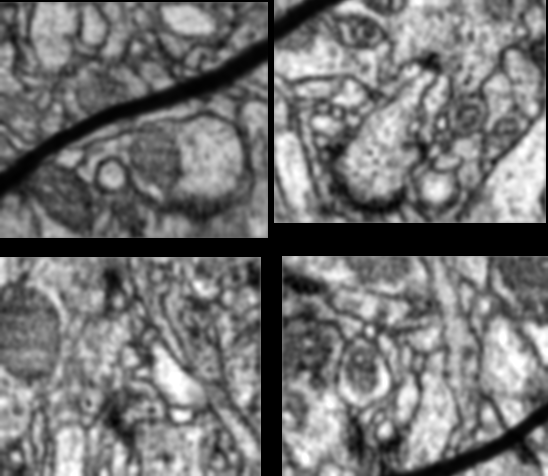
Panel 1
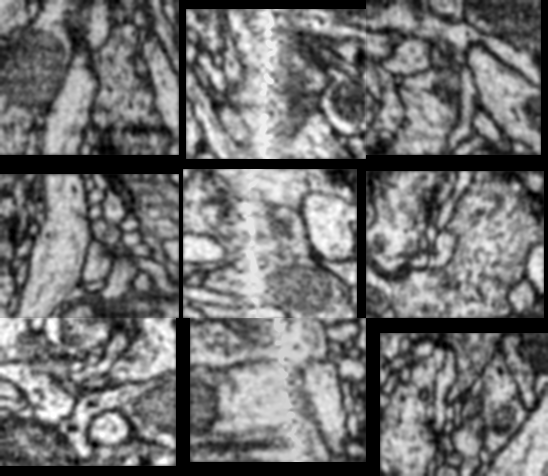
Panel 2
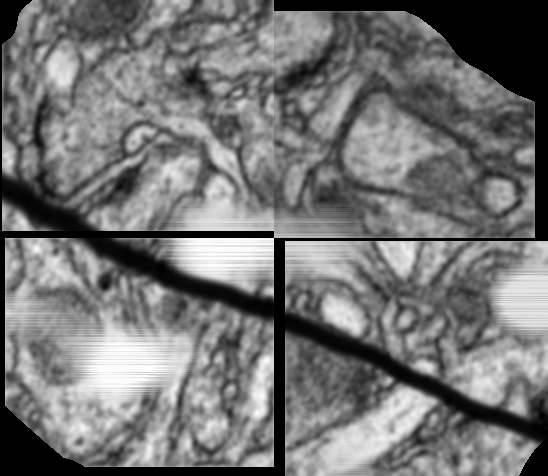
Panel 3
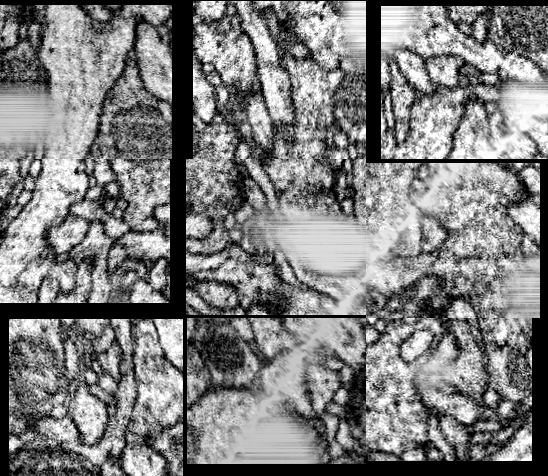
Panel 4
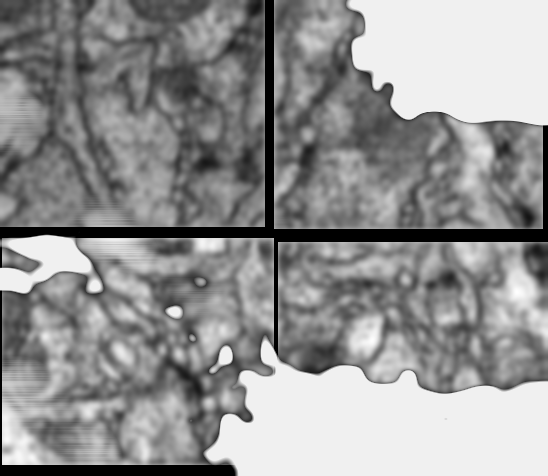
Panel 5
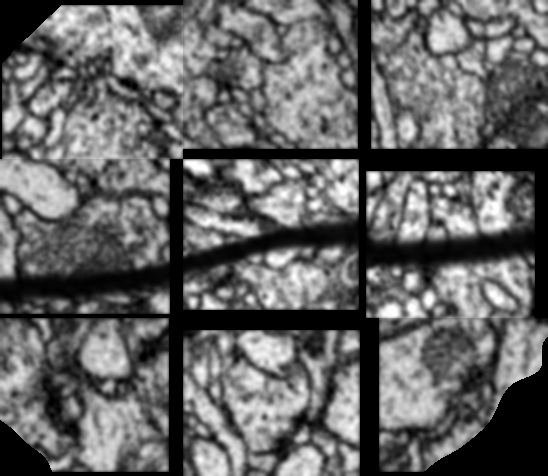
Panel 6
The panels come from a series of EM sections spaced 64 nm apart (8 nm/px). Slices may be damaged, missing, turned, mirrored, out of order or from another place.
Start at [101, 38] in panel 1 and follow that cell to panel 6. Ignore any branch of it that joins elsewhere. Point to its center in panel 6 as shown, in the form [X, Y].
[104, 352]

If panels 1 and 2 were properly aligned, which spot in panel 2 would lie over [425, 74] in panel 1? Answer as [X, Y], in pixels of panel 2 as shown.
[434, 354]

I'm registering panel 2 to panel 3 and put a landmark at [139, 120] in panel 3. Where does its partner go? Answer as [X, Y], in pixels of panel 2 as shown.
[449, 264]

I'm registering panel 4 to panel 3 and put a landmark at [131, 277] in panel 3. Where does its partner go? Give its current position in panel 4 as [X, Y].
[343, 75]

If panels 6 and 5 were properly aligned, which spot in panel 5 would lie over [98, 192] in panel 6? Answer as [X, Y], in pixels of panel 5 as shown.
[336, 71]

